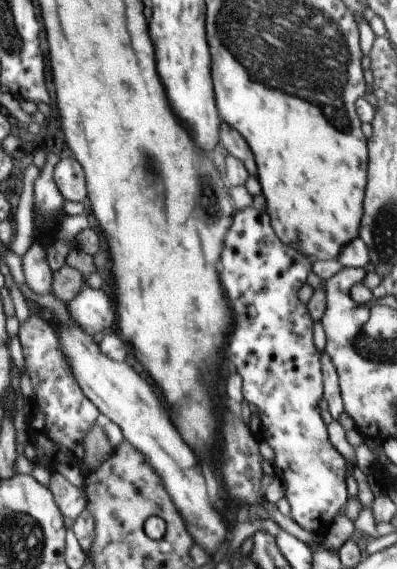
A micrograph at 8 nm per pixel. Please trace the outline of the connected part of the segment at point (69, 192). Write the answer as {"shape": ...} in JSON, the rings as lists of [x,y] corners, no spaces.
{"shape":[[[75,158],[60,159],[59,164],[55,166],[53,179],[64,200],[87,203],[88,194],[83,168]]]}

